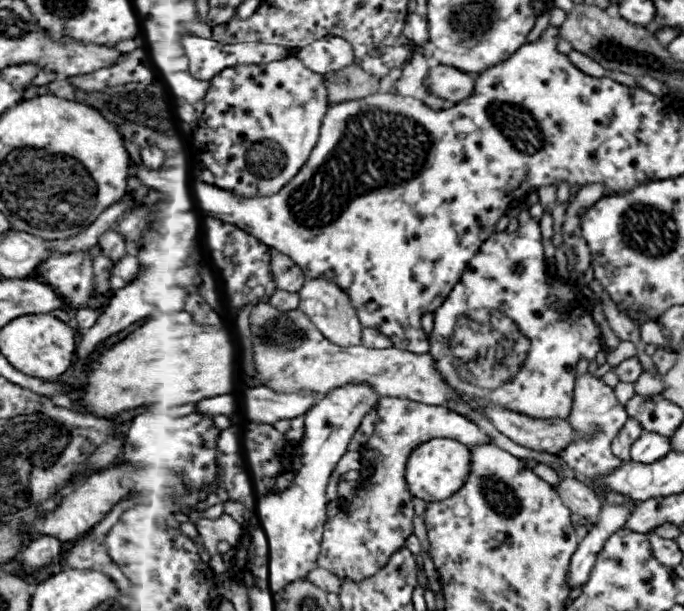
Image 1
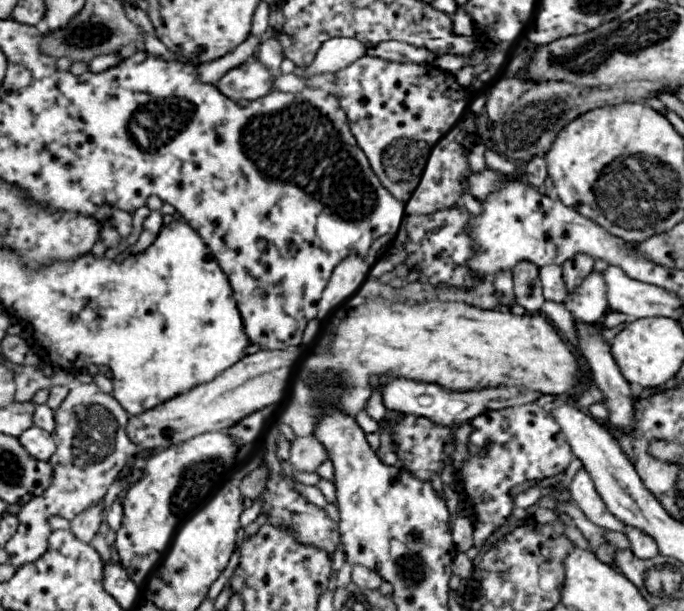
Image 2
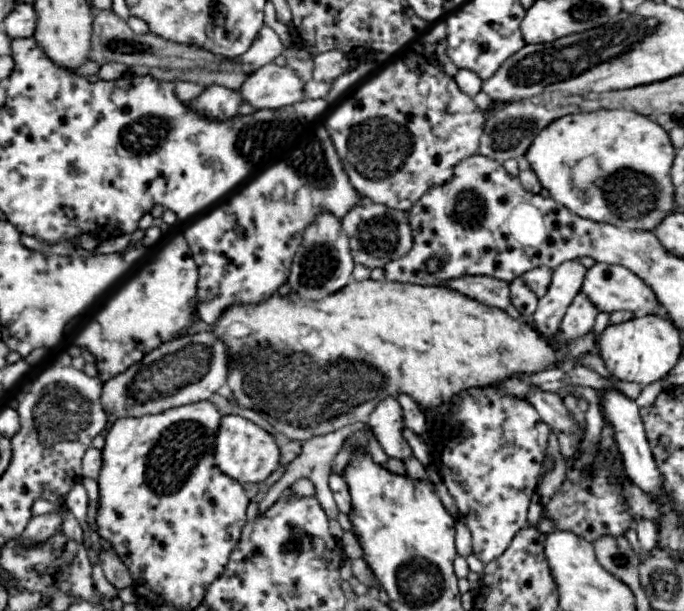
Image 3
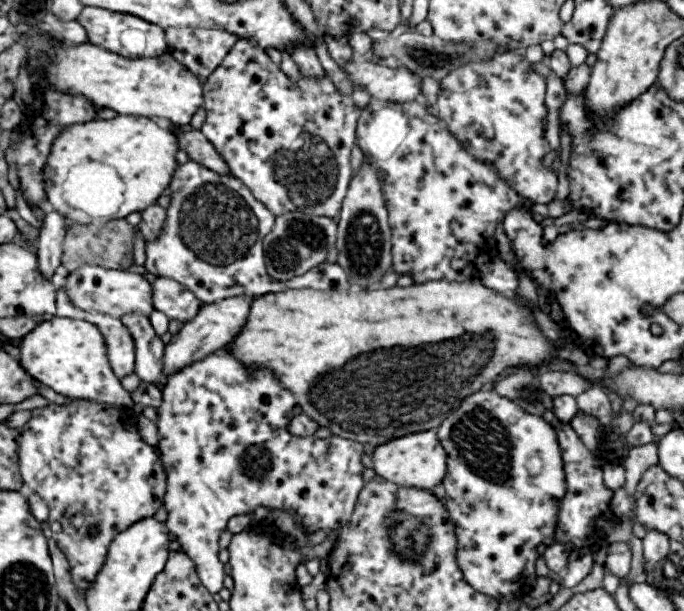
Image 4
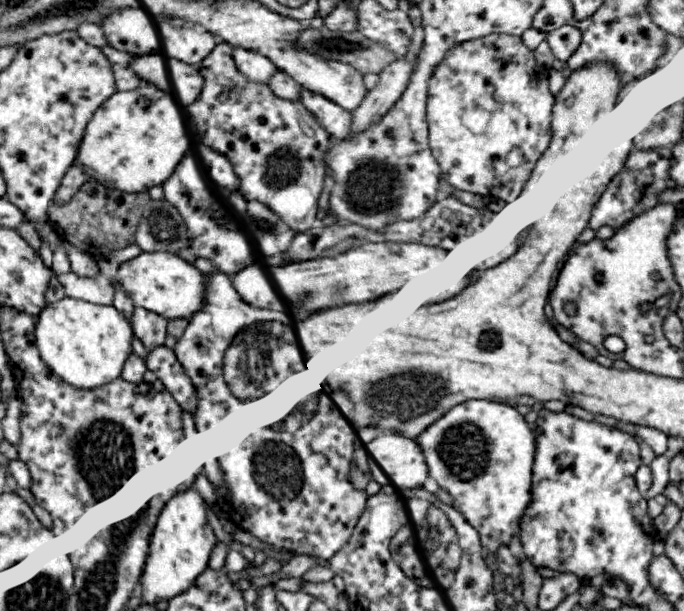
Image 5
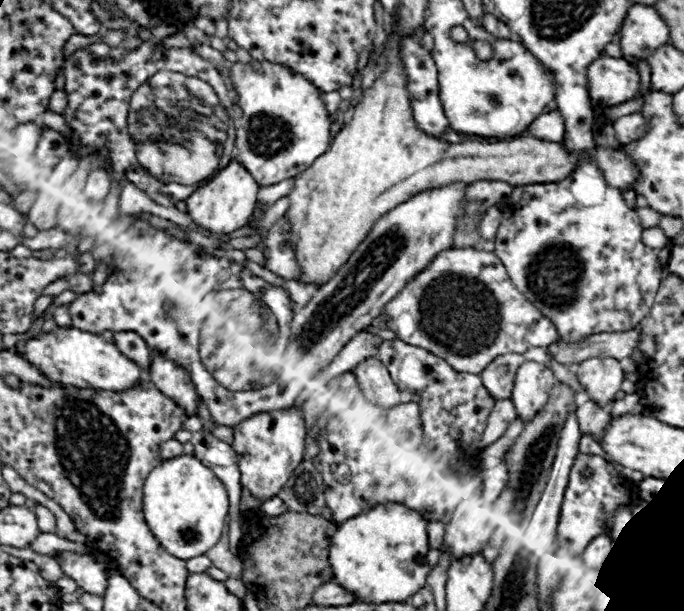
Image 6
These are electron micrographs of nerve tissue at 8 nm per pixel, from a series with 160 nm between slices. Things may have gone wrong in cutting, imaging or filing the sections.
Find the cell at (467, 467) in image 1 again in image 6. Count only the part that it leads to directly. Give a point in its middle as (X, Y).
(223, 202)

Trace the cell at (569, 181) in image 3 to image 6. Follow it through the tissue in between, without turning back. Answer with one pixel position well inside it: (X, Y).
(379, 556)

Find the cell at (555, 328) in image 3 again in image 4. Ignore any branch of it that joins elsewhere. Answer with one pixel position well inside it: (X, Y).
(149, 348)

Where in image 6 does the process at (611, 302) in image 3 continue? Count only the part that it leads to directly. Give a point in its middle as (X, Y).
(270, 445)

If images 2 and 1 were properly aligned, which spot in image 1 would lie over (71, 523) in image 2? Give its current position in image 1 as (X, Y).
(613, 523)

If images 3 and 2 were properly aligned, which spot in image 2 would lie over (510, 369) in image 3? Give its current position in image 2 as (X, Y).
(510, 371)

